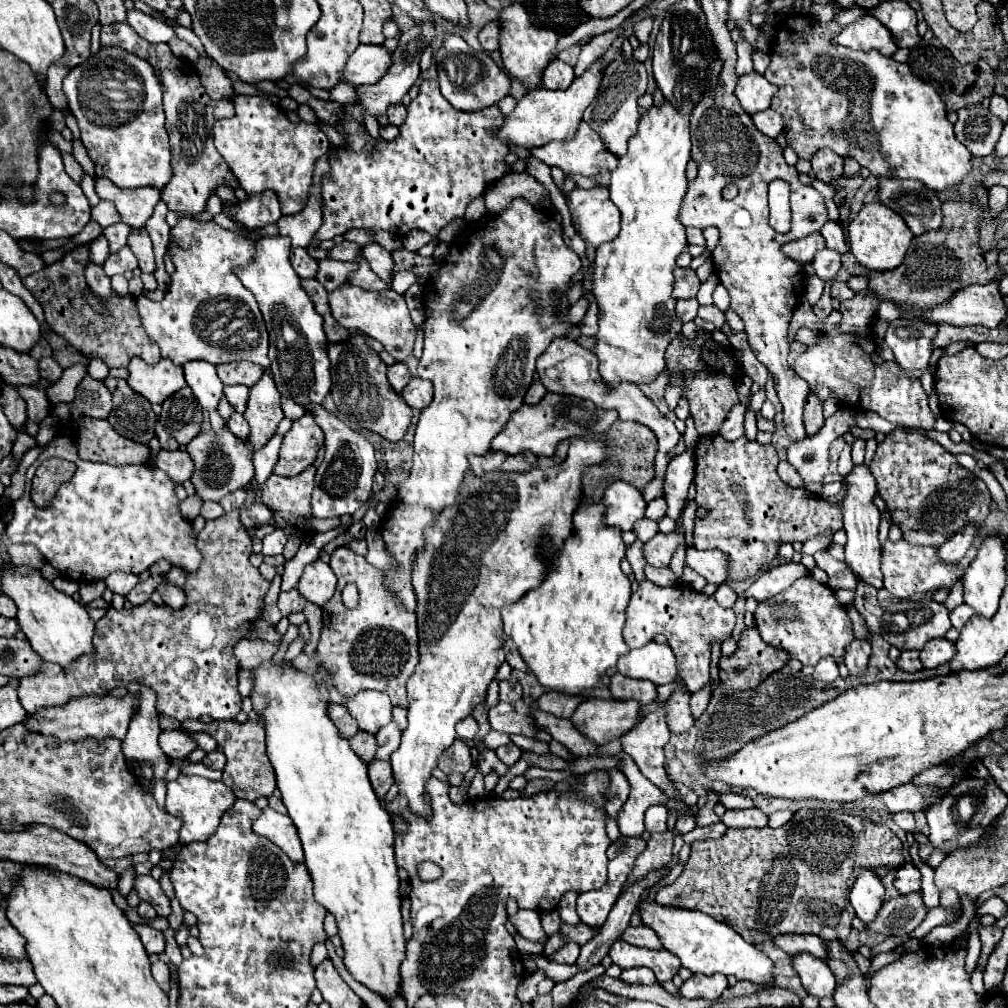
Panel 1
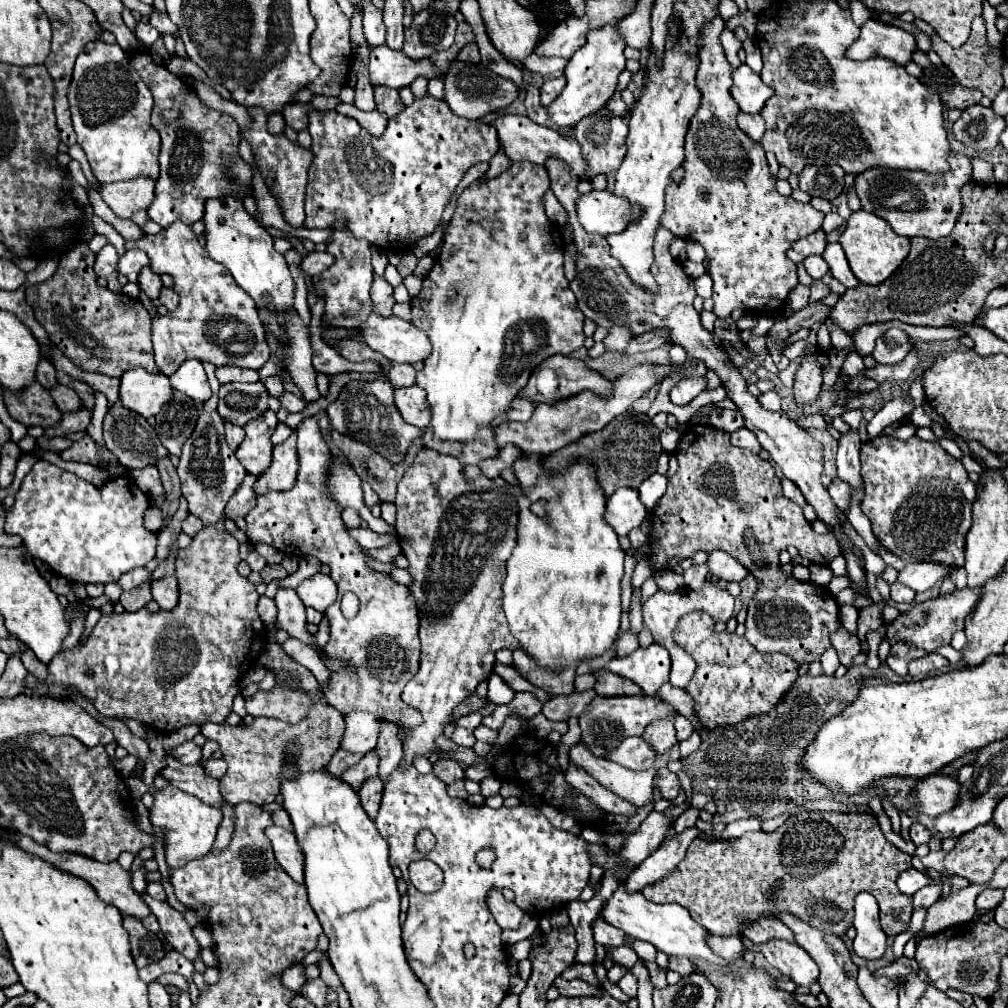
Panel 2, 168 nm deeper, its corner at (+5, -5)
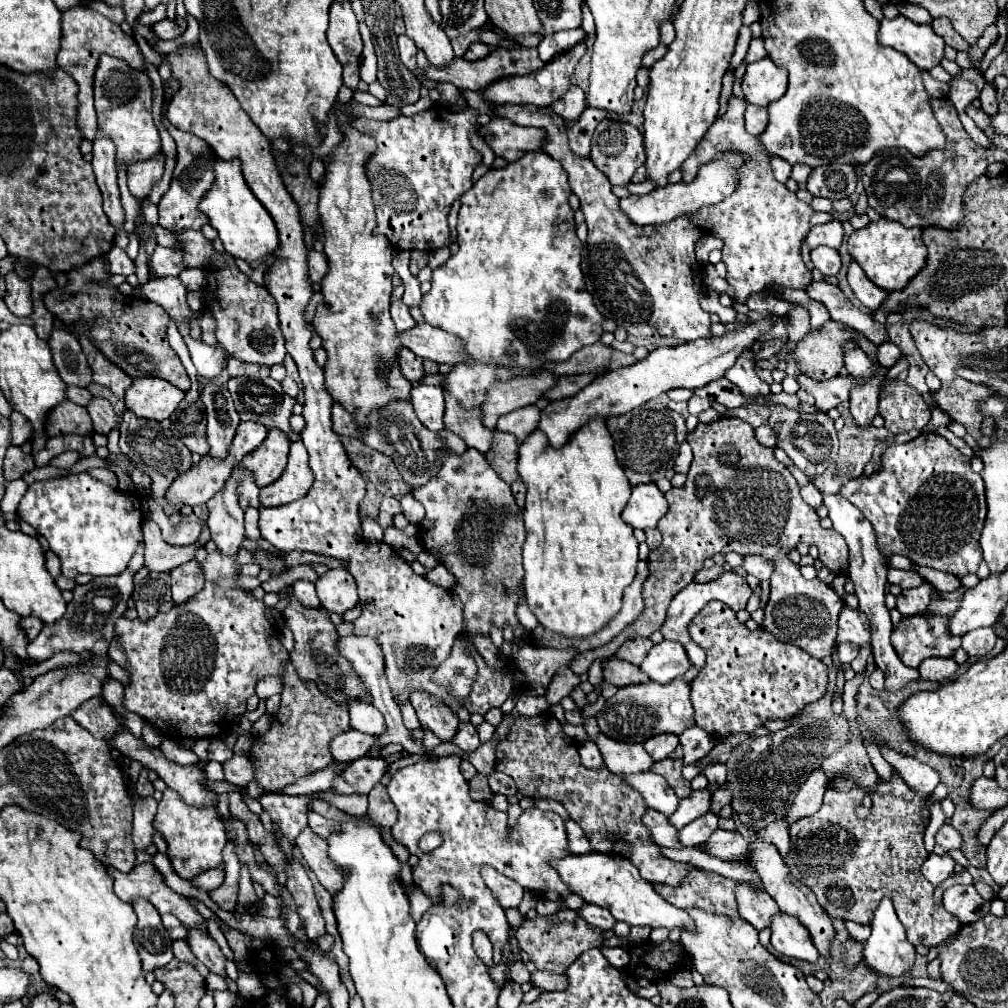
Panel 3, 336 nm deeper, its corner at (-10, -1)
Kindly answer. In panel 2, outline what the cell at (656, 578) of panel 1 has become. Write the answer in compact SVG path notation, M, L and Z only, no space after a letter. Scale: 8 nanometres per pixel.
M662 571L662 573L656 573L654 575L656 583L660 589L664 591L678 591L680 587L684 587L684 577L674 573L674 571Z

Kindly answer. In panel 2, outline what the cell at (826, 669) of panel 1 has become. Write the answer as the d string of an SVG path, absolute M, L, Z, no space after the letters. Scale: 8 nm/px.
M828 647L820 659L822 667L824 667L824 675L834 675L834 671L838 669L840 661L838 661L838 655L836 655L836 649L834 647Z

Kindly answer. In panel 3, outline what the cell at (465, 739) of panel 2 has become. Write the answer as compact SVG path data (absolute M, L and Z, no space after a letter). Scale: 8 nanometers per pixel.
M461 723L453 741L463 751L475 751L479 747L479 743L481 743L479 735L477 735L477 729L471 723Z

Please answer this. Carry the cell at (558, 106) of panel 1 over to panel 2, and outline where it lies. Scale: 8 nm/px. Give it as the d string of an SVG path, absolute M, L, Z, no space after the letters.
M611 21L598 29L590 29L586 35L586 43L568 61L564 69L568 85L560 93L560 97L548 107L548 113L556 125L576 125L582 117L602 109L614 95L618 87L618 75L626 67L626 41L618 33L618 22Z

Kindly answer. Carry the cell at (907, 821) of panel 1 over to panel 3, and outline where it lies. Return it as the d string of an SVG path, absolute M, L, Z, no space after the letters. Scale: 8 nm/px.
M945 823L945 825L941 825L941 829L935 833L935 843L937 843L939 847L943 847L945 851L949 851L949 849L959 849L959 847L961 847L961 835L959 835L949 823Z

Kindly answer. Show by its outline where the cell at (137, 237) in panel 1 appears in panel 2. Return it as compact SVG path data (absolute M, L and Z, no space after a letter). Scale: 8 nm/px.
M144 267L144 271L140 273L138 283L140 283L140 287L144 289L144 293L146 293L150 299L158 299L158 297L160 297L162 281L160 281L160 275L156 275L150 267Z

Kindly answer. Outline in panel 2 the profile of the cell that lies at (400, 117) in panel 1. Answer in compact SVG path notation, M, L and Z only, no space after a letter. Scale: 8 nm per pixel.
M374 85L374 97L376 97L376 109L386 113L388 117L394 117L404 109L404 103L400 101L398 91L392 87Z

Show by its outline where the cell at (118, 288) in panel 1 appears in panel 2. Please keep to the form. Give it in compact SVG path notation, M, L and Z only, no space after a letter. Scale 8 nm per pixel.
M106 245L98 255L96 255L96 263L94 263L94 271L98 277L107 279L107 287L113 292L120 292L122 286L118 282L118 273L116 272L118 265L118 253L114 249L114 245Z

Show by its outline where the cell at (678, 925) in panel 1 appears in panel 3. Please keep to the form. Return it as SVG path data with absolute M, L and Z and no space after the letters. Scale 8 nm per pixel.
M591 853L591 855L573 855L559 861L551 861L551 865L559 871L561 879L569 885L571 893L581 895L587 903L605 907L611 911L611 915L617 921L625 921L627 925L637 927L665 927L669 931L695 931L695 923L691 921L689 913L685 909L679 909L671 905L669 901L663 901L653 889L649 881L645 881L639 875L639 869L619 855L603 855L603 853Z

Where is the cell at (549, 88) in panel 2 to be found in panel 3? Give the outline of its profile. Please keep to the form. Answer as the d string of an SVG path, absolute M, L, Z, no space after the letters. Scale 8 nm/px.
M569 85L567 93L561 99L557 99L551 105L551 109L567 121L579 119L579 115L585 111L585 93L583 93L583 89L577 87L577 85Z

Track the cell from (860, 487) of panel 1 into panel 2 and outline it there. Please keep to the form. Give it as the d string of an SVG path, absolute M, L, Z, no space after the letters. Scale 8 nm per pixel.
M848 429L848 433L840 435L838 439L838 455L836 455L836 465L838 465L838 477L848 481L852 489L856 489L862 483L860 477L860 437L856 431Z

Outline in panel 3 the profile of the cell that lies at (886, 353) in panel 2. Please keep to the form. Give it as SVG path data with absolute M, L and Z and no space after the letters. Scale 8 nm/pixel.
M883 343L883 345L879 345L879 363L883 367L891 369L901 357L903 357L903 351L895 343Z

